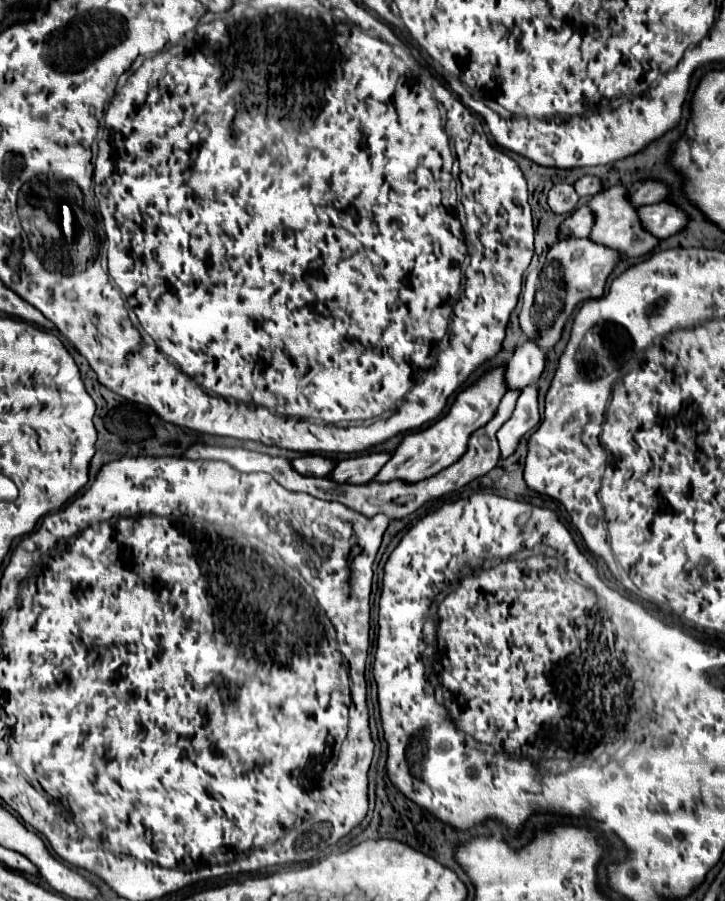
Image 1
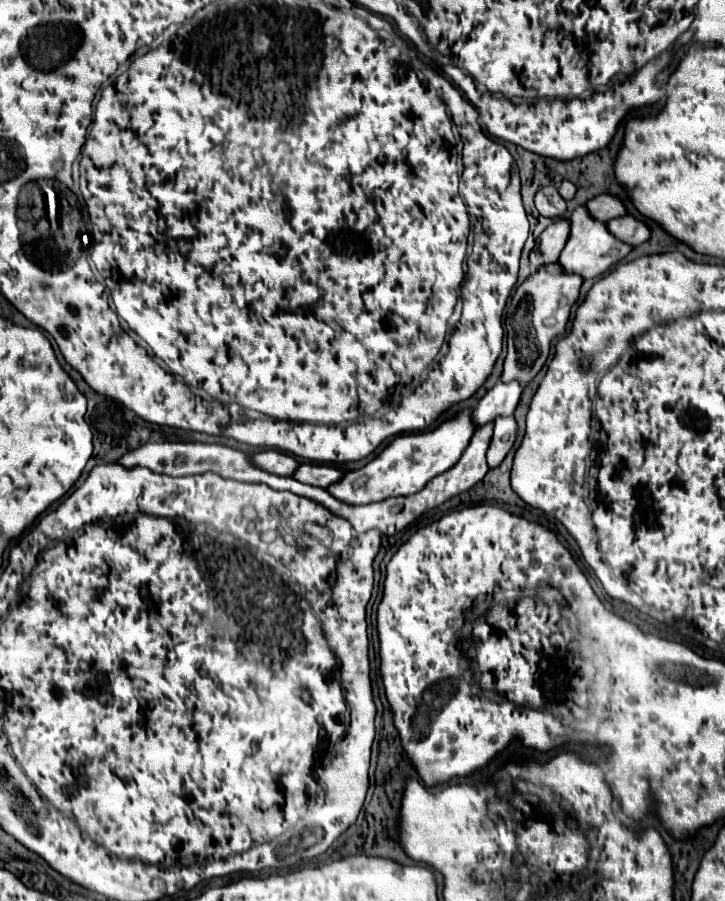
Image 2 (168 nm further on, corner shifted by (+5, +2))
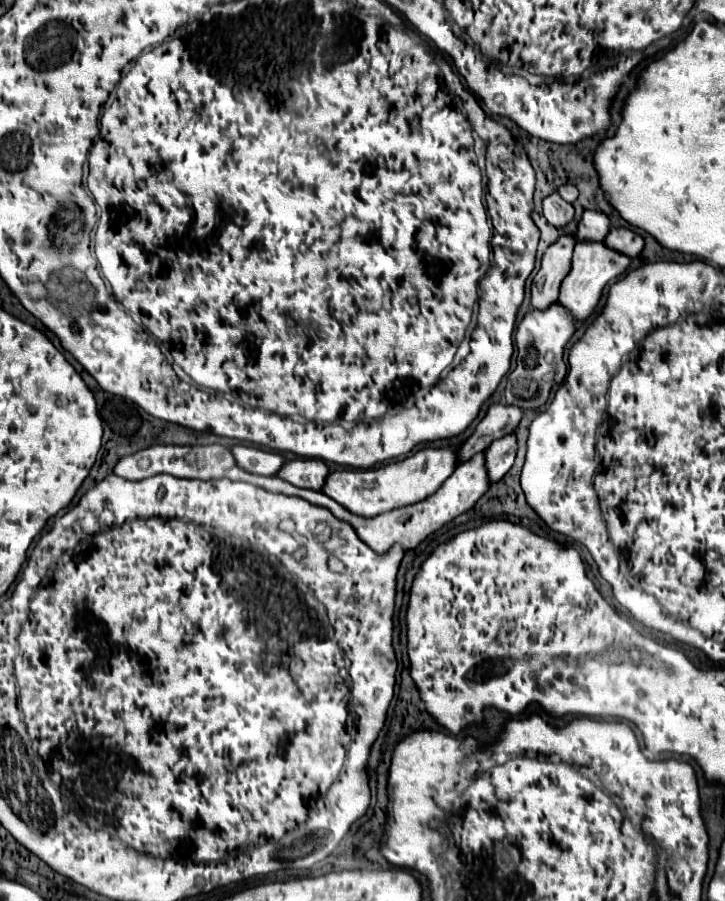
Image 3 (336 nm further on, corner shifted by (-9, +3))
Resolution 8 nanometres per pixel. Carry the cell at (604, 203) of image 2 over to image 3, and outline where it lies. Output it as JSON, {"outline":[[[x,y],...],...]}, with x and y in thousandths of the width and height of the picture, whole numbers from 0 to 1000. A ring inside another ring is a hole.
{"outline":[[[808,234],[803,245],[797,248],[797,256],[792,261],[794,267],[830,267],[839,261],[841,245],[828,234]]]}

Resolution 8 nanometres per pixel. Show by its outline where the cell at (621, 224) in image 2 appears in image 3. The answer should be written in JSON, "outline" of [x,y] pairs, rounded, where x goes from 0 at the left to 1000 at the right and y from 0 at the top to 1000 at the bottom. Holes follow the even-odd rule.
{"outline":[[[841,254],[833,263],[833,272],[844,274],[844,279],[855,279],[858,283],[869,283],[869,287],[880,285],[888,274],[888,265],[869,254]]]}

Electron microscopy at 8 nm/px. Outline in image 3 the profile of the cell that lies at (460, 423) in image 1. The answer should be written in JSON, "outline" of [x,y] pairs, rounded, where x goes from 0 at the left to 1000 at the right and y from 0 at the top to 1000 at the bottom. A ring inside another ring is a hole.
{"outline":[[[629,496],[615,498],[582,498],[557,512],[535,514],[521,521],[505,523],[458,523],[444,545],[463,554],[474,565],[497,574],[519,574],[546,563],[560,563],[593,552],[629,521]]]}

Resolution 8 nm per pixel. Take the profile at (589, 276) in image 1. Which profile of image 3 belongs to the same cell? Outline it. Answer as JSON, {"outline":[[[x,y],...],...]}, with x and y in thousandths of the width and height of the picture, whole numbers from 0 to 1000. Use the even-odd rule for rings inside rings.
{"outline":[[[764,336],[756,345],[734,343],[712,365],[712,410],[698,423],[698,450],[712,450],[720,456],[745,454],[753,450],[764,427],[772,427],[781,418],[781,405],[775,401],[778,385],[792,370],[792,354],[778,341]]]}

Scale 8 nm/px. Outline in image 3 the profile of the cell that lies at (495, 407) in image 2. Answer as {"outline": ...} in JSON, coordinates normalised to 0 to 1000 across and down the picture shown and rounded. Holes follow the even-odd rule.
{"outline":[[[676,450],[670,463],[659,469],[657,478],[634,494],[632,498],[632,514],[646,512],[651,505],[668,501],[681,487],[703,483],[717,469],[720,456],[709,450]]]}

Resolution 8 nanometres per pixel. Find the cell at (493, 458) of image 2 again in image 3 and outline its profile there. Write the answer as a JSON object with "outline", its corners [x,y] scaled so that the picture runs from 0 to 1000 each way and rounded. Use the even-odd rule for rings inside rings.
{"outline":[[[698,483],[692,487],[679,489],[668,501],[673,534],[676,536],[690,534],[709,516],[709,507],[712,507],[712,485],[709,483]]]}

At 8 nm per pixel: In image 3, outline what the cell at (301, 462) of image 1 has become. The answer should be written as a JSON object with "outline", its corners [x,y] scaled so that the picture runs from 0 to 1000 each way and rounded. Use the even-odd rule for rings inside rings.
{"outline":[[[326,494],[317,498],[326,514],[337,518],[337,523],[348,523],[350,527],[381,527],[381,523],[392,516],[392,507],[361,501],[353,496],[339,496],[339,494]]]}

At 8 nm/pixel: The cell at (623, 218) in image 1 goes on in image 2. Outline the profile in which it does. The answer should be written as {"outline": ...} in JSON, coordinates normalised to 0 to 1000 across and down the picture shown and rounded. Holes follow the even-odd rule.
{"outline":[[[794,229],[786,244],[789,244],[789,257],[786,257],[781,275],[775,277],[772,289],[770,289],[781,302],[794,302],[806,311],[822,309],[822,306],[839,302],[847,293],[858,291],[874,277],[874,275],[869,275],[869,271],[858,271],[858,269],[847,266],[847,262],[841,262],[841,257],[836,257],[836,249],[825,249],[825,244],[819,244],[814,240],[814,235],[808,235],[808,229]]]}

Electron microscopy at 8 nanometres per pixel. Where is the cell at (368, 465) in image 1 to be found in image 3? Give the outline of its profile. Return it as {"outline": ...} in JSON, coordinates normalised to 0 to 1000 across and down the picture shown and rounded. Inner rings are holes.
{"outline":[[[403,509],[394,512],[392,518],[381,525],[386,532],[397,532],[397,536],[408,536],[408,541],[425,541],[441,545],[452,529],[452,518],[441,509]]]}

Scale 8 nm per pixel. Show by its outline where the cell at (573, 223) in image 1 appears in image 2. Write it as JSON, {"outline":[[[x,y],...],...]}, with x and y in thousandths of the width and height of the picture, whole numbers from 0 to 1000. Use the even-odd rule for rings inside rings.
{"outline":[[[770,242],[764,244],[742,264],[739,275],[731,282],[731,295],[734,300],[753,291],[767,291],[775,275],[781,273],[781,266],[786,264],[786,244]]]}

